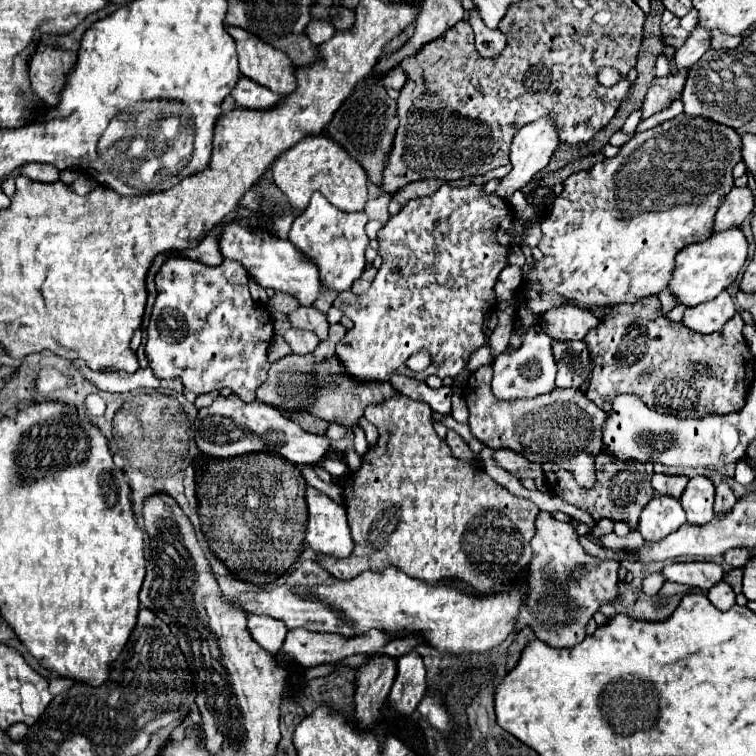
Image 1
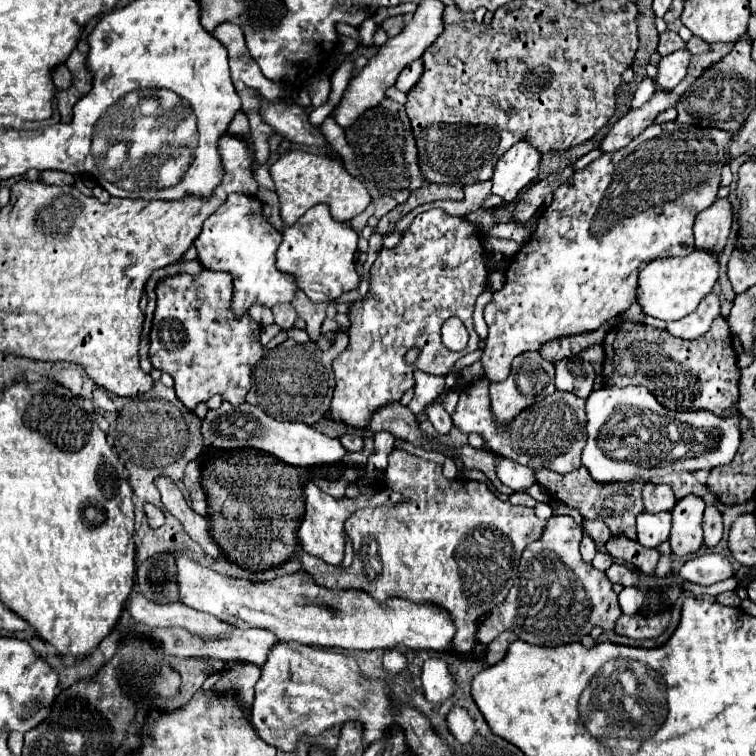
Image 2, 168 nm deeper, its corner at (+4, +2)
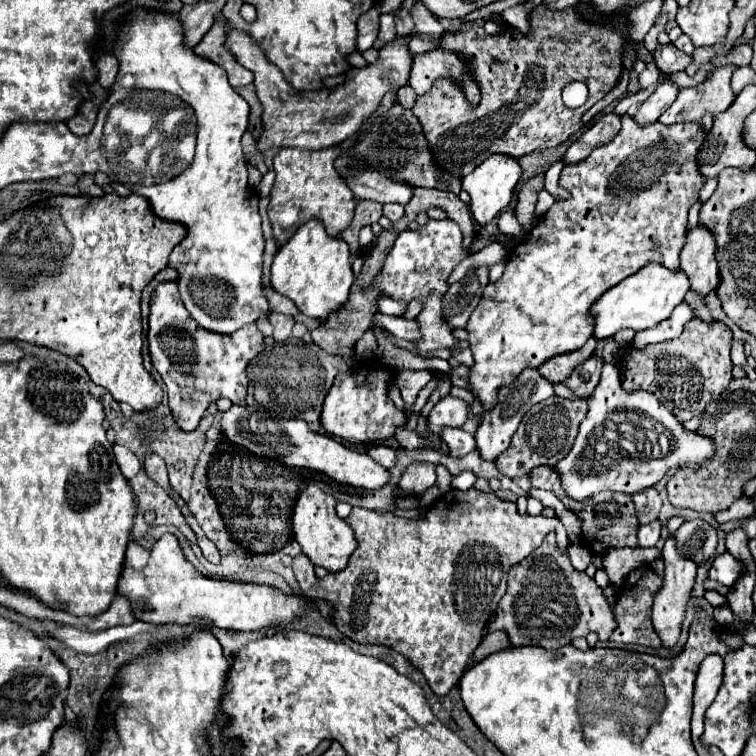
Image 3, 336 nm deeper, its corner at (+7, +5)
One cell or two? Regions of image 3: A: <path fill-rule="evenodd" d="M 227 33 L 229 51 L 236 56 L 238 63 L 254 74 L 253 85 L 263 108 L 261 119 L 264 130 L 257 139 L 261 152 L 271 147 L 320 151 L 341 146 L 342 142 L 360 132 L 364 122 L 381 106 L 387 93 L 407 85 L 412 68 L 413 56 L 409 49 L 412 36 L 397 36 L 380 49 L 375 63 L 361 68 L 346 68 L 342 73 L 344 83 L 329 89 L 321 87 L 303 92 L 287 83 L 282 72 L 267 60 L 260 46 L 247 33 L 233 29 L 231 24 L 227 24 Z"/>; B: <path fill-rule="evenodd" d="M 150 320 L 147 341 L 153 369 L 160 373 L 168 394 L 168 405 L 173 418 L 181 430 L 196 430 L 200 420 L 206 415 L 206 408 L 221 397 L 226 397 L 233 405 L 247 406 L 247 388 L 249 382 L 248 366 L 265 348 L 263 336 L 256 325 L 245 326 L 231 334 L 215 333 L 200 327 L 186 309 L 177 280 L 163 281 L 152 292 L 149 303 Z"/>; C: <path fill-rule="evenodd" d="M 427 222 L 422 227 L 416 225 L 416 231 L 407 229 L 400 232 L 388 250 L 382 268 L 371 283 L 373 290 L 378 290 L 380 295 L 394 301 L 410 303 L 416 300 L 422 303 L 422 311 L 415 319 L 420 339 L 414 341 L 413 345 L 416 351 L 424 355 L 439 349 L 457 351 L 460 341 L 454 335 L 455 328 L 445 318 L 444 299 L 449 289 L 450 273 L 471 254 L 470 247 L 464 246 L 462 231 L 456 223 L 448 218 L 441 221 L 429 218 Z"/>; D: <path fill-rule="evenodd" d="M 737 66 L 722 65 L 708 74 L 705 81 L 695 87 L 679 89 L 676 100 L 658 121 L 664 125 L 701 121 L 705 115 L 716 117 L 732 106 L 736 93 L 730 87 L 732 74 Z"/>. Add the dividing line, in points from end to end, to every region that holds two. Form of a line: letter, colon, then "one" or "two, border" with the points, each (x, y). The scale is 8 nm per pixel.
A: one
B: one
C: one
D: one

